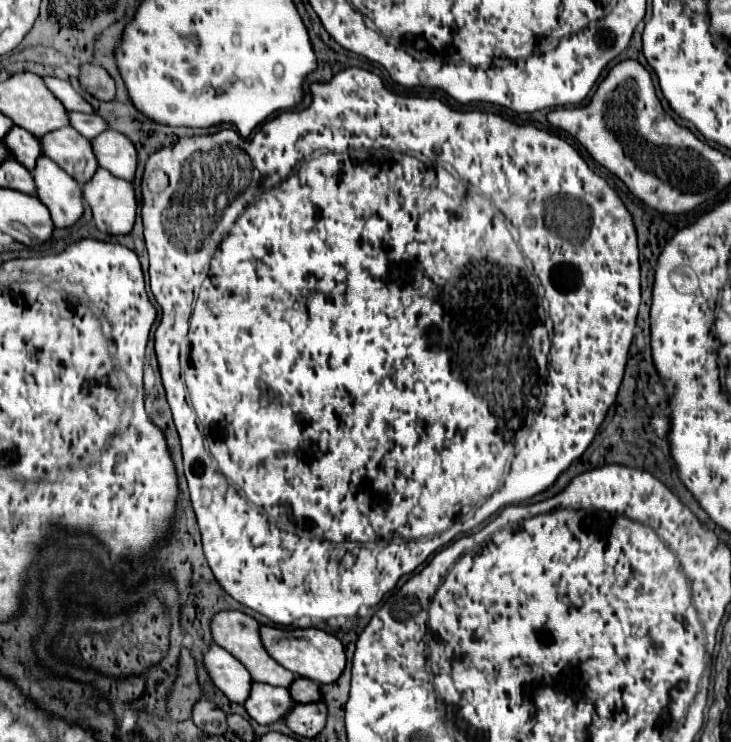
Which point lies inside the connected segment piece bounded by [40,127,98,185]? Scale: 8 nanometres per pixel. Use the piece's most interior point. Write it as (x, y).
(71, 151)

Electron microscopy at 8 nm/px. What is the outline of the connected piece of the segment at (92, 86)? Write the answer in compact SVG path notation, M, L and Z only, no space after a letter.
M86 63L82 65L82 75L80 75L82 87L94 95L100 101L112 101L116 97L116 83L110 77L110 73L96 65L96 63Z

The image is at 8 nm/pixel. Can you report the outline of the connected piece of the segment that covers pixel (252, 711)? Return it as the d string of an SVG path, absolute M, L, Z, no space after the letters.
M254 683L248 701L244 703L248 715L260 725L272 725L282 721L292 711L294 699L288 689L274 687L266 683Z

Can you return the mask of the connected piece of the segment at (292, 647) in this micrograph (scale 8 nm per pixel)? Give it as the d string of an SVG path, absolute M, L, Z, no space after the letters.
M262 627L260 637L268 653L292 673L318 681L318 683L334 683L346 665L346 653L342 643L320 629L294 629L294 627Z

